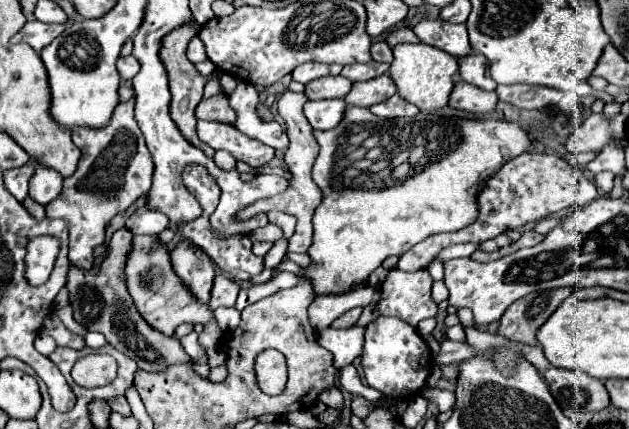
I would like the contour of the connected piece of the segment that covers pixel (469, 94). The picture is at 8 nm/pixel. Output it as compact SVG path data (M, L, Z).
M463 80L455 82L451 90L451 98L449 98L451 108L459 108L465 112L473 112L473 114L487 114L495 108L495 104L497 104L495 92L481 90Z

